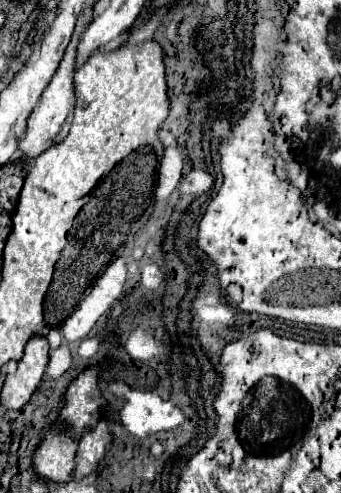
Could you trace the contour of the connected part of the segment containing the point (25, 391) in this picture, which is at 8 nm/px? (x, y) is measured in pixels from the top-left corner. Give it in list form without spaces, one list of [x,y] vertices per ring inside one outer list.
[[[34,336],[26,348],[24,348],[24,356],[18,362],[18,370],[12,376],[6,376],[8,386],[4,386],[2,392],[22,392],[20,400],[22,406],[28,402],[30,394],[36,390],[38,382],[42,380],[42,374],[48,366],[48,340],[44,336]]]

